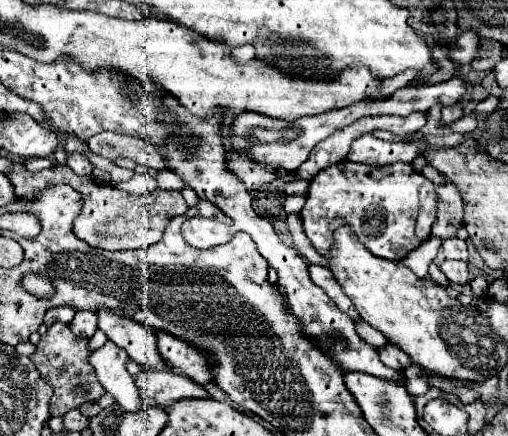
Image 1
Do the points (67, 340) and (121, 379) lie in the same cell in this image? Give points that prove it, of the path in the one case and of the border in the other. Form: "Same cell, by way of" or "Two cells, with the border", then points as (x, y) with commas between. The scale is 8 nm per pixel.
Two cells, with the border (94, 351), (90, 356), (90, 364), (95, 369), (99, 383), (103, 385), (107, 393)

